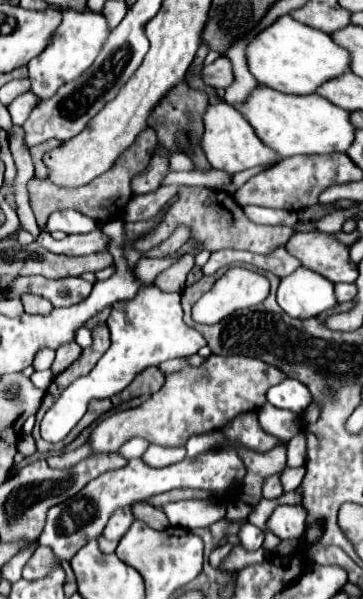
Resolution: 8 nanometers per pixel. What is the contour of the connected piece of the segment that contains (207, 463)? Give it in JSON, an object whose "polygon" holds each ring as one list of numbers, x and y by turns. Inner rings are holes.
{"polygon":[[213,449,207,453,201,453,195,459,185,457,179,463,167,465,167,467,149,467,143,459,129,459,125,467,117,471,107,471,93,481,89,481,77,495,63,501,61,505,55,505,47,513,47,525,39,537,39,545,47,545,55,551,57,559,71,561,73,555,87,545,89,541,97,539,111,513,123,505,133,505,137,501,149,501,151,497,177,489,177,487,191,487,191,489,207,489,213,493,233,493,241,487,245,475,245,465,235,449]]}

